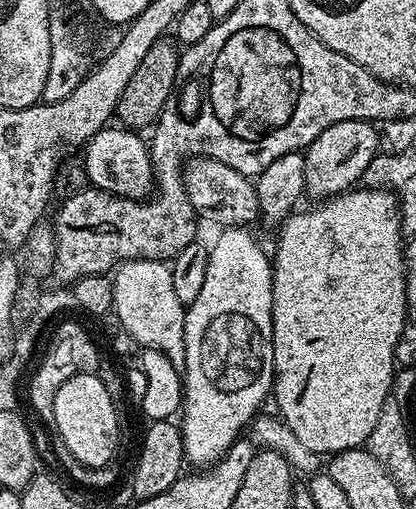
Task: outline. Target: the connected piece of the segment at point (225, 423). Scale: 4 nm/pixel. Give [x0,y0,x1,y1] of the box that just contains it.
[179,228,273,464]

